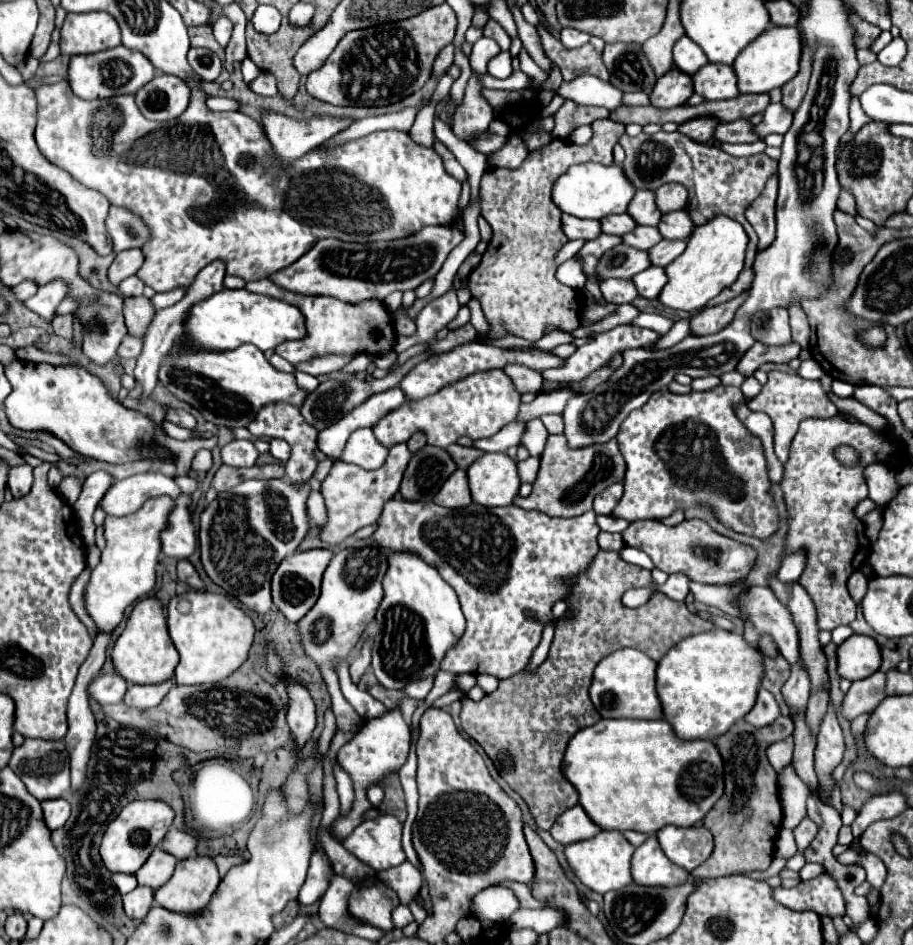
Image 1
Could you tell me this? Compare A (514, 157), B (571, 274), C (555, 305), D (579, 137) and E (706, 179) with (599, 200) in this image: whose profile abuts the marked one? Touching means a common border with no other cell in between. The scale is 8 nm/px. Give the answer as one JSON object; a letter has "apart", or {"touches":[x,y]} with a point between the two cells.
{"A":"apart","B":"apart","C":{"touches":[565,172]},"D":"apart","E":{"touches":[628,178]}}

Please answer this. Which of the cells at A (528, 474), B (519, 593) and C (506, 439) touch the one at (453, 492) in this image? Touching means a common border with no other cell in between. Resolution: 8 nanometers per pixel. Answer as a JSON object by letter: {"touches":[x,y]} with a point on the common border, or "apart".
{"A":"apart","B":{"touches":[448,507]},"C":"apart"}

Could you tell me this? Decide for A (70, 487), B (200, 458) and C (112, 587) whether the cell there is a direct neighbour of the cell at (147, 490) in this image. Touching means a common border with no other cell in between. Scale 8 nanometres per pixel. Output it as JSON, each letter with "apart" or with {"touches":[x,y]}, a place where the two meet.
{"A":"apart","B":"apart","C":{"touches":[141,506]}}

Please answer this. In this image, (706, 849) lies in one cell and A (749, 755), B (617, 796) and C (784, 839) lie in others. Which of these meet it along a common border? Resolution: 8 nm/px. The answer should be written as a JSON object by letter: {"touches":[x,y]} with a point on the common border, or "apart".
{"A":{"touches":[713,846]},"B":{"touches":[678,826]},"C":"apart"}

